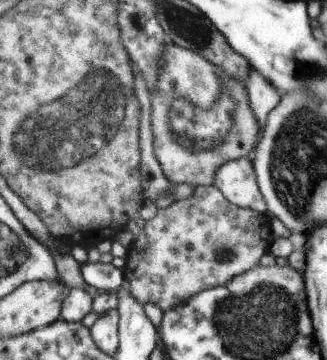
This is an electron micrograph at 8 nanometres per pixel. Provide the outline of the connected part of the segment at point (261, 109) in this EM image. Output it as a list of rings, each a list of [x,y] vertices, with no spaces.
[[[250,70],[249,76],[246,78],[244,83],[246,93],[247,93],[247,103],[249,108],[251,109],[252,115],[254,116],[259,135],[257,137],[257,141],[259,137],[261,137],[261,131],[264,129],[266,118],[268,114],[279,104],[280,97],[275,88],[273,88],[270,84],[267,84],[264,81],[264,78],[256,73],[256,70]]]

